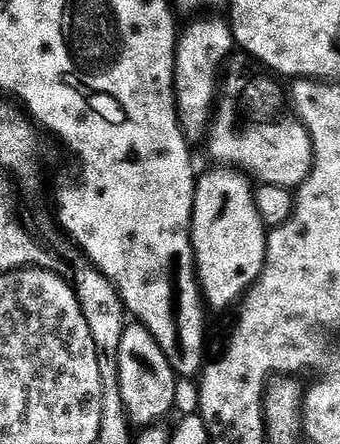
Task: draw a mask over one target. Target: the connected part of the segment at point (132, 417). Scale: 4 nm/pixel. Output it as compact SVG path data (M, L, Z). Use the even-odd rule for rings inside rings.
M131 322L123 330L117 358L119 384L124 409L130 425L136 428L148 428L156 425L165 414L172 413L175 404L176 369L162 346L155 340L145 325Z

